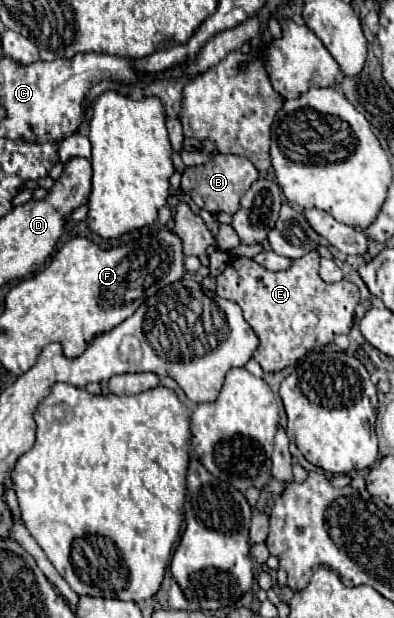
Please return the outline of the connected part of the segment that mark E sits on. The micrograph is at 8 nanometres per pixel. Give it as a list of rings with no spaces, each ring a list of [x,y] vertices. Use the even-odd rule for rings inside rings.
[[[313,250],[293,260],[291,266],[281,272],[261,270],[261,266],[249,258],[235,258],[217,276],[217,296],[239,304],[247,324],[257,334],[259,346],[253,352],[253,360],[257,360],[265,372],[283,370],[307,352],[333,342],[335,334],[347,334],[351,330],[359,302],[357,286],[345,278],[337,284],[327,284],[319,278],[317,270],[319,254]]]

